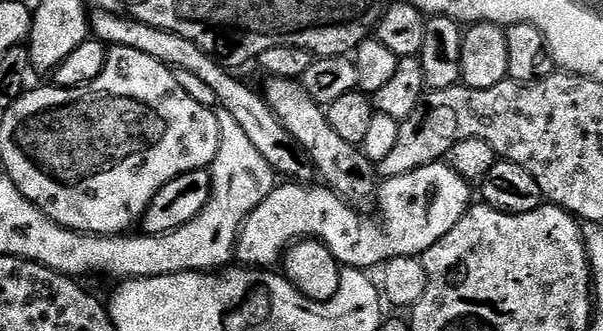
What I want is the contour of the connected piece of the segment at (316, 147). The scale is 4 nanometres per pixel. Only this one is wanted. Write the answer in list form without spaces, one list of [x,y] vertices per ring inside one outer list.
[[[268,78],[266,82],[267,84],[261,87],[263,98],[267,100],[269,109],[273,109],[273,113],[281,121],[281,125],[285,125],[285,129],[291,134],[291,138],[295,139],[297,145],[301,145],[301,149],[310,157],[318,178],[332,191],[336,191],[350,207],[355,207],[364,213],[370,212],[376,206],[381,180],[377,174],[376,164],[372,163],[369,157],[365,157],[362,146],[349,145],[349,141],[343,140],[337,134],[333,125],[329,125],[326,110],[319,107],[317,101],[313,101],[313,97],[309,97],[309,93],[304,89],[300,80]]]

